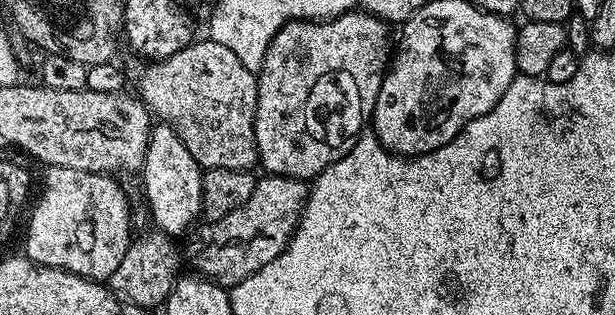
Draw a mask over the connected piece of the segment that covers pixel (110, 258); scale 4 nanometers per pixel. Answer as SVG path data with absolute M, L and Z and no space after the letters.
M47 167L45 173L43 196L27 227L27 258L42 267L56 267L86 279L110 280L133 238L131 207L115 180L118 178L64 167Z

